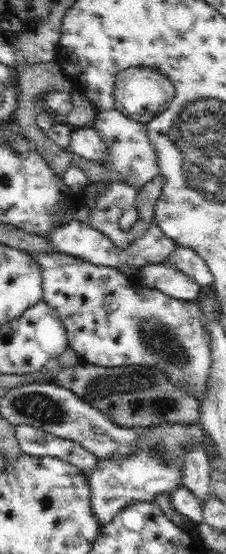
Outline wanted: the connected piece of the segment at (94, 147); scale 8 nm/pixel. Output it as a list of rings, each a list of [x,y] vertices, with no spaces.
[[[94,127],[72,128],[68,149],[86,160],[96,160],[100,164],[104,164],[107,157],[106,142]]]

